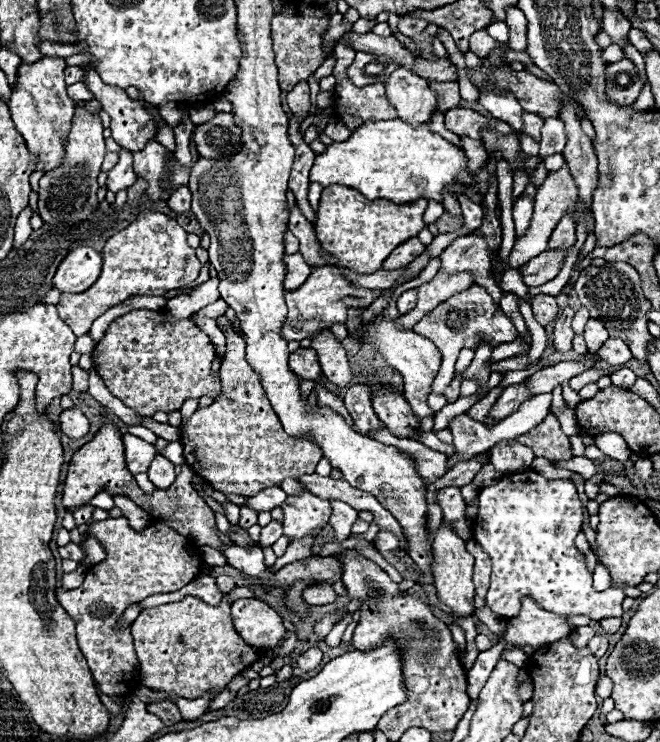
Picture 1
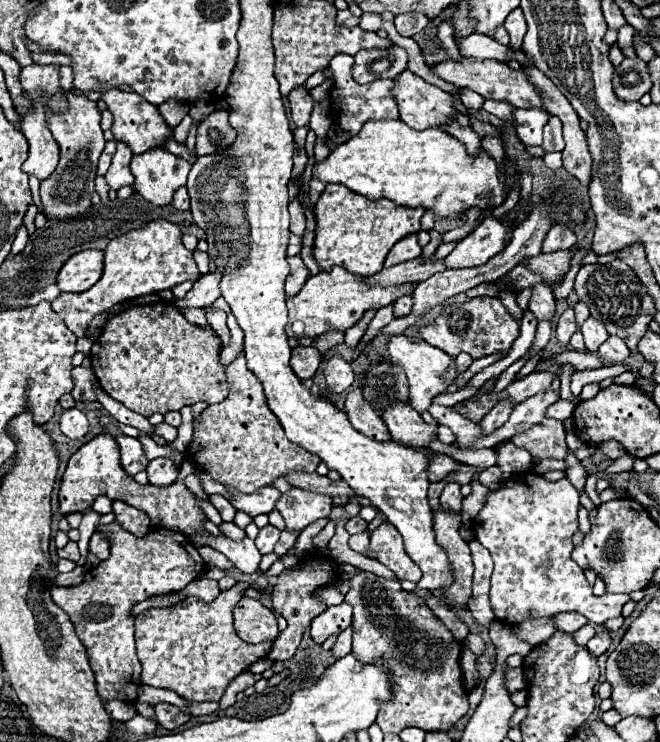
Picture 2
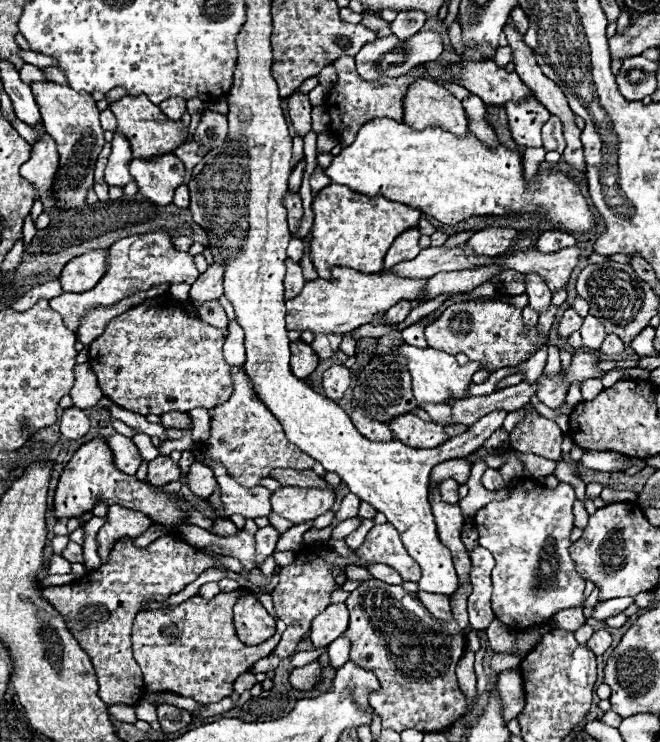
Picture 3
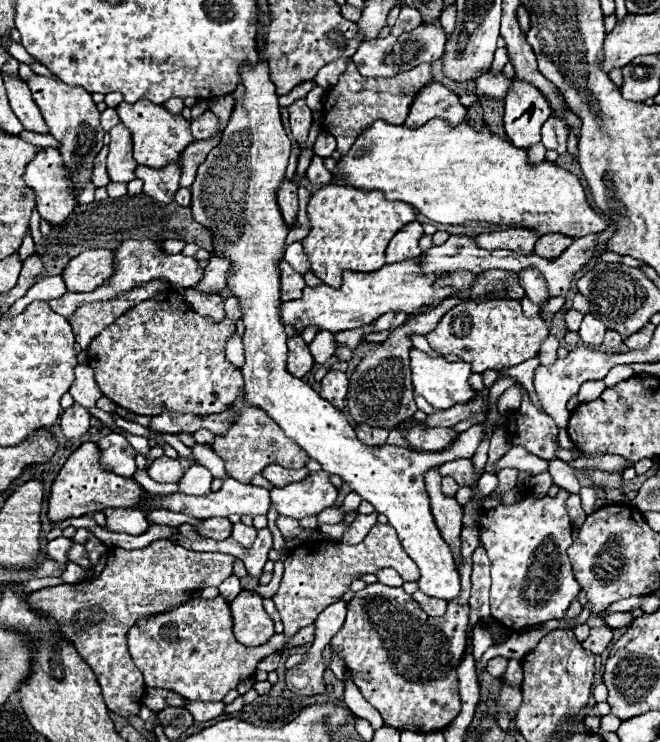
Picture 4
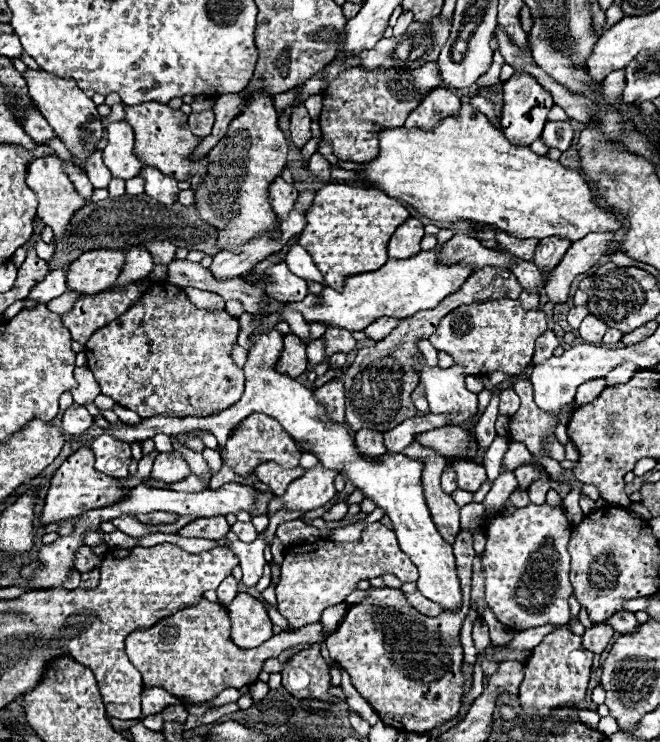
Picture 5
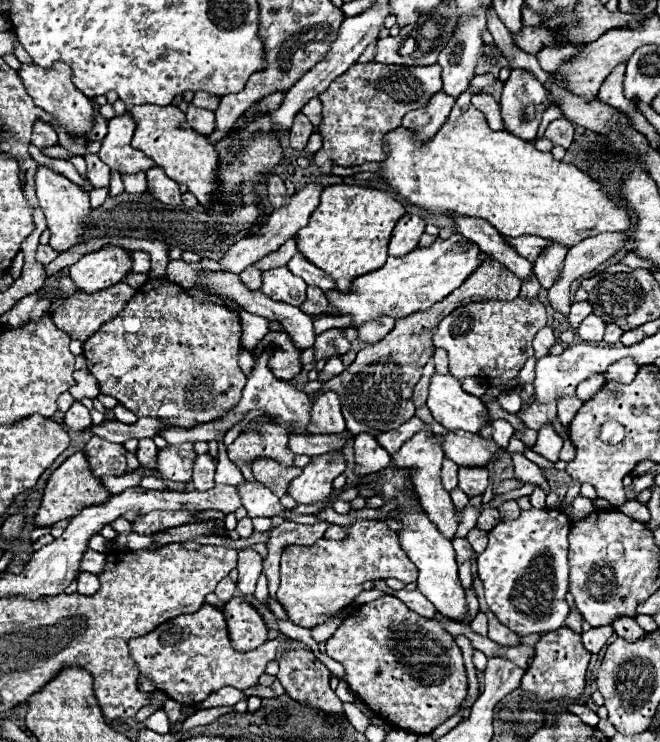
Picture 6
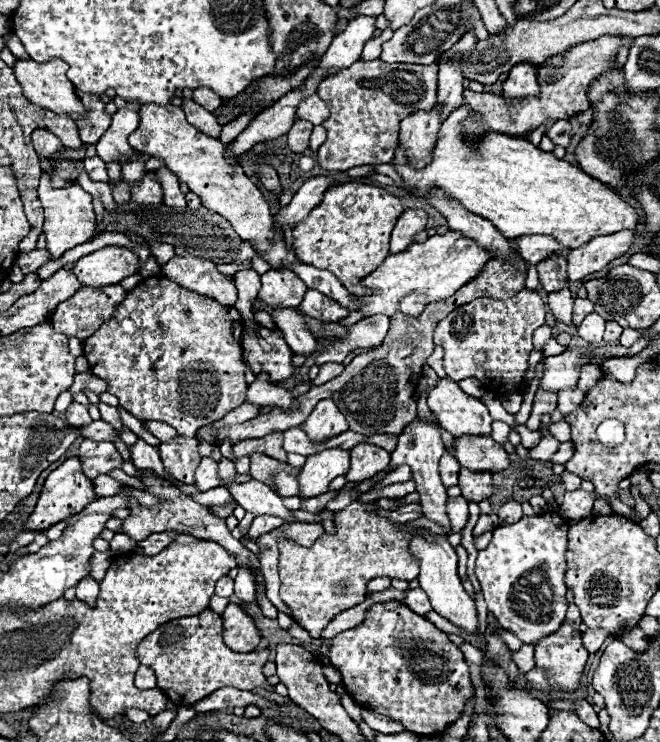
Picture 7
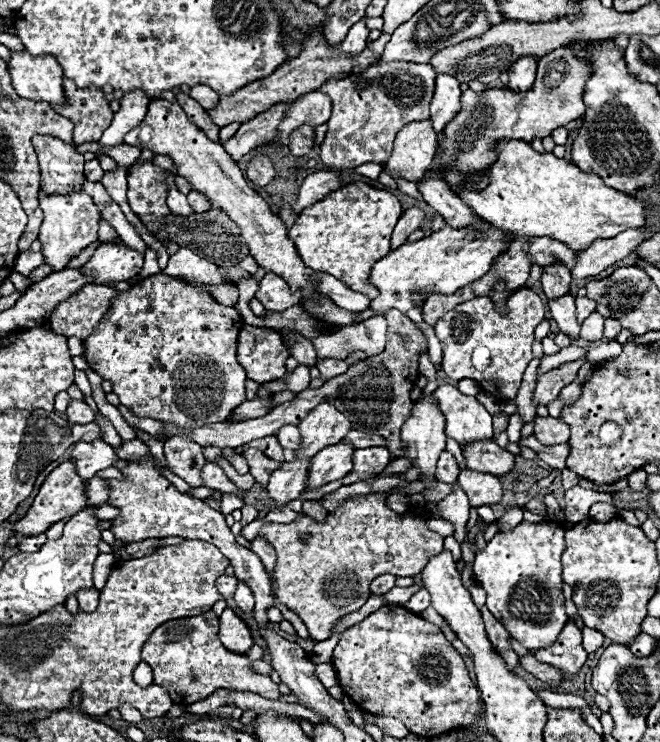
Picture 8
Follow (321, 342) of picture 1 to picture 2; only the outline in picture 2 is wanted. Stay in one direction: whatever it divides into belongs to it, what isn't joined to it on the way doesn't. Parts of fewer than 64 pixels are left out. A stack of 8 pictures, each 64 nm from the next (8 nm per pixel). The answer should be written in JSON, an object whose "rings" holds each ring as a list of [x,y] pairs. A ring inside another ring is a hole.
{"rings":[[[340,354],[324,360],[324,376],[332,392],[344,392],[352,384],[352,368]]]}

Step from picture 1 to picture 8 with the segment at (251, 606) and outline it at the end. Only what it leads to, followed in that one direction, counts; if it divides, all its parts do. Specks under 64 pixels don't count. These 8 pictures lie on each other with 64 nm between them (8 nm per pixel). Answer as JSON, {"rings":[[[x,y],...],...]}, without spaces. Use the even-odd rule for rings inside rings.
{"rings":[[[226,608],[222,612],[218,636],[220,636],[222,644],[232,652],[242,652],[244,654],[254,644],[250,628],[246,626],[246,622],[242,618],[238,618],[238,614],[232,608]]]}

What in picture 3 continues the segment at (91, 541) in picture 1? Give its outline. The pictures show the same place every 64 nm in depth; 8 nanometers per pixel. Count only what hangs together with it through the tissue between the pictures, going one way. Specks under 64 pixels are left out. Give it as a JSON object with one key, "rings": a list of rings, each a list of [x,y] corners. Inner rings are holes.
{"rings":[[[110,506],[108,508],[108,522],[98,530],[96,534],[96,542],[98,542],[98,554],[102,562],[106,562],[109,554],[114,546],[114,542],[120,536],[130,536],[130,538],[138,538],[142,536],[148,528],[152,526],[152,520],[142,514],[142,512],[134,512],[130,508],[124,506]]]}

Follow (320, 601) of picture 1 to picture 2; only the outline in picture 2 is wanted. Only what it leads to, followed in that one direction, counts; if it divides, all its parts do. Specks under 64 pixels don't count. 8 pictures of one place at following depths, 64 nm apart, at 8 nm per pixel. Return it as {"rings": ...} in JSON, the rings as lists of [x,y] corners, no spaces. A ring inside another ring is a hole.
{"rings":[[[330,585],[323,587],[315,597],[325,603],[327,606],[338,605],[344,602],[344,595],[342,595],[334,586]]]}

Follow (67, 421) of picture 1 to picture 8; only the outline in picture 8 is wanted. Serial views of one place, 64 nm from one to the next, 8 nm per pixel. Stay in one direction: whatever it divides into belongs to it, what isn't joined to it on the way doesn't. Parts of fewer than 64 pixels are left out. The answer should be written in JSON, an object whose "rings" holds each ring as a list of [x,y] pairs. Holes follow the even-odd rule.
{"rings":[[[80,400],[70,402],[70,406],[66,410],[66,416],[74,424],[90,424],[90,422],[94,422],[94,412],[88,408],[86,402],[80,402]]]}

